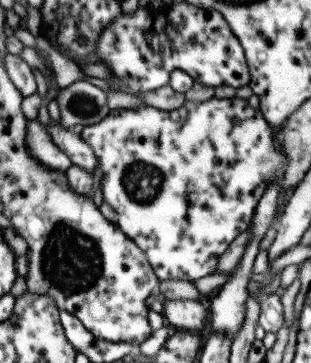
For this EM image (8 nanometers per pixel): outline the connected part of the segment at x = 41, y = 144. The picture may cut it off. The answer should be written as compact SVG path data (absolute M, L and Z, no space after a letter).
M28 120L26 144L32 156L52 170L65 172L73 164L71 158L52 142L48 131L37 120Z

